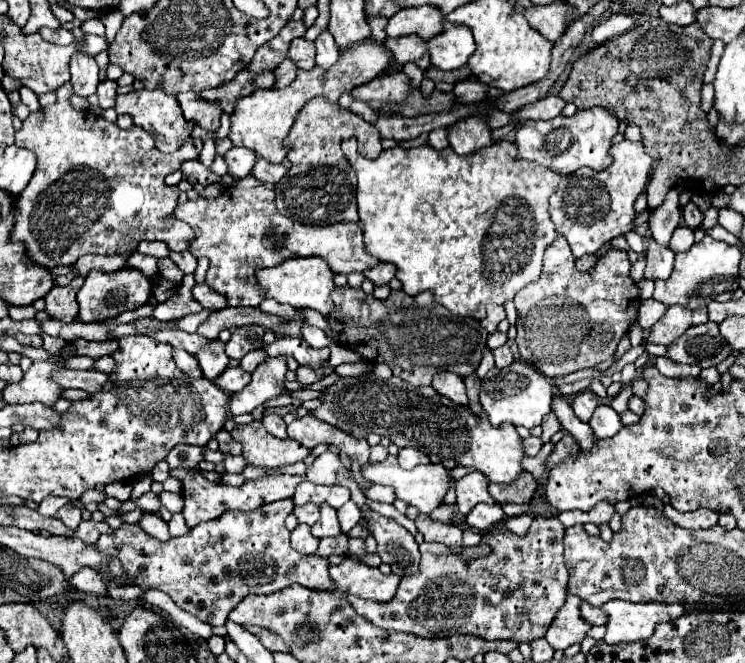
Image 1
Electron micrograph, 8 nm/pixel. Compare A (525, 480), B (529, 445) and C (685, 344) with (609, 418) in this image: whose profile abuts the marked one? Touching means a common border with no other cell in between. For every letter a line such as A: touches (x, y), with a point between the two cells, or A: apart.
A: apart
B: apart
C: apart

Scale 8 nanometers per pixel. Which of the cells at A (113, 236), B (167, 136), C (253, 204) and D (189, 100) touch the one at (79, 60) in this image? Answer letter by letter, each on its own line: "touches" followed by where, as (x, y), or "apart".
A: touches (71, 87)
B: apart
C: apart
D: apart

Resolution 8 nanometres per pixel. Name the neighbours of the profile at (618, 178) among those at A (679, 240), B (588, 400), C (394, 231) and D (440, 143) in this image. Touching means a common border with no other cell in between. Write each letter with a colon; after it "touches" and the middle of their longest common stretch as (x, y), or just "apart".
A: apart
B: apart
C: touches (548, 207)
D: apart

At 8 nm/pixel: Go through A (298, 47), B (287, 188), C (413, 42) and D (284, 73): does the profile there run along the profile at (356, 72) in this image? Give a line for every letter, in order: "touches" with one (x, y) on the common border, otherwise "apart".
A: touches (307, 69)
B: touches (296, 117)
C: touches (388, 50)
D: touches (287, 84)

